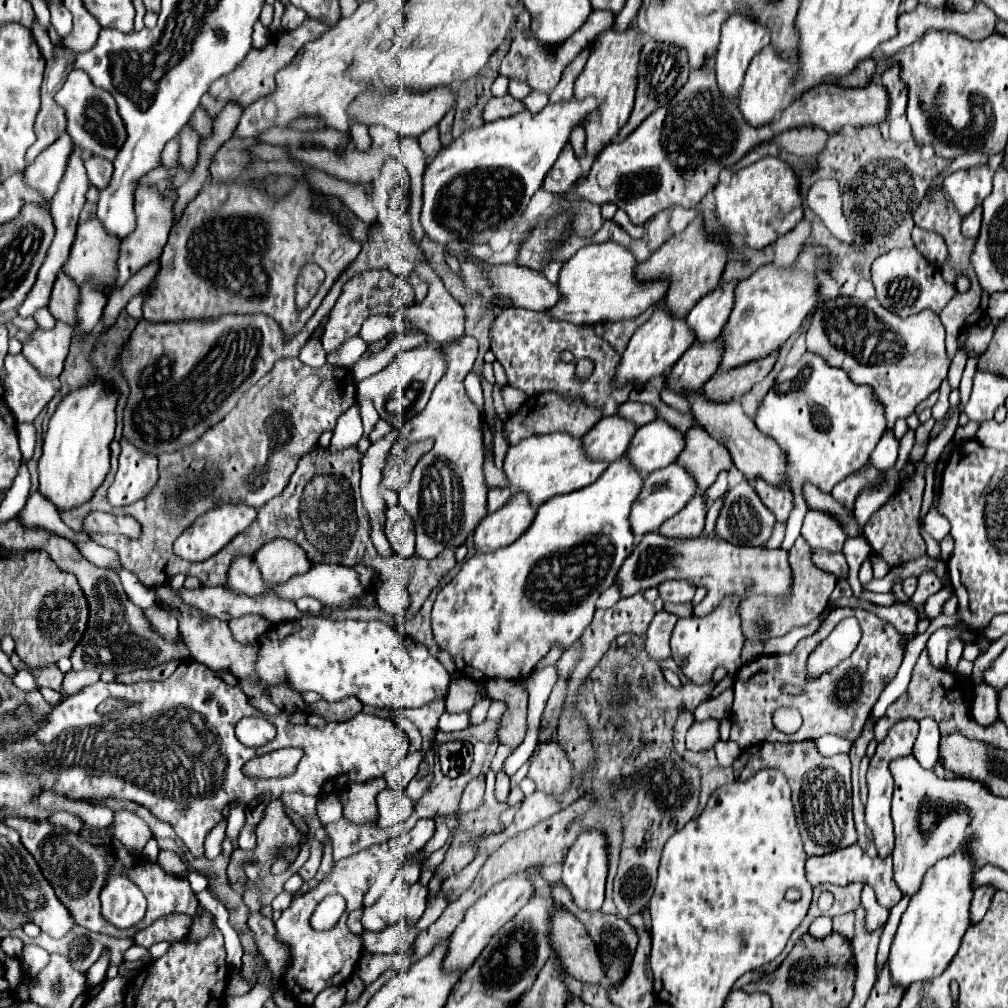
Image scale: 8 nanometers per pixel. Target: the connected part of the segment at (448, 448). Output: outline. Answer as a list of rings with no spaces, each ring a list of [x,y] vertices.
[[[461,336],[459,340],[447,340],[441,344],[441,352],[447,360],[447,372],[435,384],[435,390],[431,394],[431,400],[427,402],[427,408],[419,412],[419,416],[413,416],[407,420],[407,424],[401,424],[399,438],[409,442],[419,440],[433,440],[433,448],[423,454],[411,472],[411,478],[407,486],[399,490],[399,504],[409,512],[409,516],[415,522],[415,534],[417,534],[417,554],[423,558],[437,556],[443,548],[457,548],[465,542],[465,538],[475,530],[479,520],[487,514],[487,484],[483,478],[483,436],[479,436],[479,410],[469,400],[463,378],[471,372],[471,366],[477,358],[477,340],[473,336]]]

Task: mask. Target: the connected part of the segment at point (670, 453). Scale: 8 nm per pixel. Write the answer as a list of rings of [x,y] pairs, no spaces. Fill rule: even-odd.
[[[653,420],[635,432],[625,456],[635,470],[641,474],[651,474],[653,470],[675,462],[681,448],[683,434],[665,420]]]

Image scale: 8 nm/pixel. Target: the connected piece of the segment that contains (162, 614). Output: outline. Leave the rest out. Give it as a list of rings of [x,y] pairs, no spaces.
[[[151,608],[149,612],[145,612],[145,616],[151,620],[151,624],[157,628],[157,632],[165,634],[169,640],[175,636],[177,624],[175,624],[175,616],[171,616],[171,612]]]

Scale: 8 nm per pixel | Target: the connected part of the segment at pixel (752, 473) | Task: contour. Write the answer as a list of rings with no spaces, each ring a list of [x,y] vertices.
[[[701,394],[695,396],[687,396],[693,408],[693,414],[697,418],[697,422],[715,438],[719,440],[723,446],[727,446],[727,450],[733,456],[733,464],[735,468],[747,478],[747,480],[755,480],[757,476],[767,480],[769,484],[789,484],[789,476],[787,476],[787,468],[785,468],[785,454],[783,450],[767,436],[763,436],[755,422],[741,410],[739,400],[729,400],[729,402],[709,402],[705,400]]]

